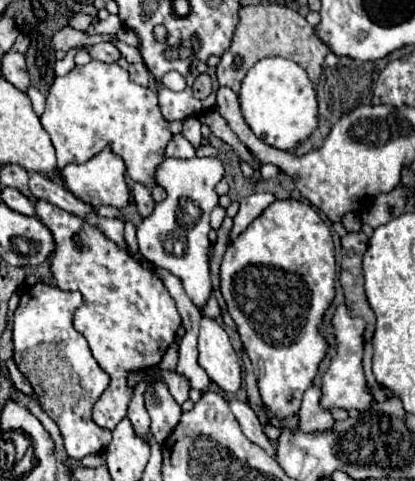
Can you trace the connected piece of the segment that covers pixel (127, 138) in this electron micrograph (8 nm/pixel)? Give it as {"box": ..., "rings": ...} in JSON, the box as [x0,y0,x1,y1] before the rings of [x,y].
{"box":[40,62,172,190],"rings":[[[88,62],[84,66],[76,66],[70,74],[58,76],[50,88],[50,94],[46,98],[46,112],[40,118],[44,130],[50,134],[52,144],[56,148],[58,158],[58,170],[62,170],[66,164],[80,164],[102,152],[106,146],[112,148],[118,156],[124,158],[128,176],[134,182],[144,184],[152,190],[156,186],[154,172],[156,164],[166,158],[164,148],[172,140],[170,124],[164,120],[160,108],[158,108],[158,96],[146,86],[138,86],[128,78],[128,70],[120,68],[118,64],[104,64],[104,62]]]}

